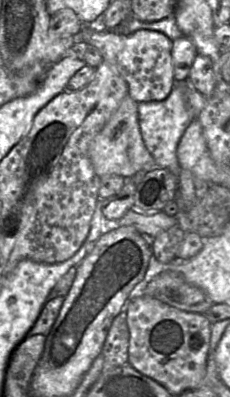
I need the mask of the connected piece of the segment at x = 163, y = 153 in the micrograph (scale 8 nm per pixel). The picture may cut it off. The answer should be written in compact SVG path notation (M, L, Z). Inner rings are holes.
M183 83L175 84L169 96L162 101L138 103L138 116L144 144L154 157L156 166L170 170L179 179L181 167L177 157L177 147L185 130L194 119L194 113L185 100Z

